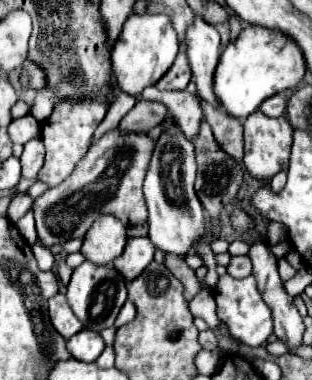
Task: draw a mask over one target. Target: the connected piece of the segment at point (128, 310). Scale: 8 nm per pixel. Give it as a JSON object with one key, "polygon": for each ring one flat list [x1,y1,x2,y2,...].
{"polygon":[[127,300,118,314,118,320,115,320,114,327,118,329,120,326,126,324,126,322,130,322,134,316,136,316,136,308,134,308,132,302]]}

